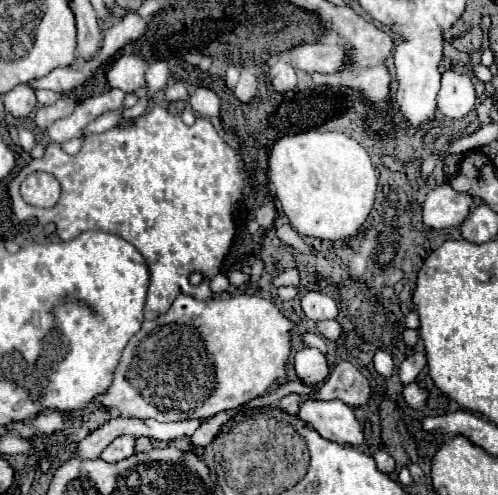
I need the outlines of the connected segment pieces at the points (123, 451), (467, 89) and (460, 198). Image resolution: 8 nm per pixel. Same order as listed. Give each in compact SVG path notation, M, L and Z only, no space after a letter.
M124 434L124 436L118 436L114 438L104 450L102 450L102 458L106 462L118 462L118 460L124 460L128 456L134 454L134 444L136 444L136 438L130 436L130 434Z
M448 68L442 74L442 88L438 92L438 108L446 118L464 118L476 104L476 92L470 74Z
M448 184L436 186L422 204L422 220L428 228L460 226L468 216L472 196L452 190Z

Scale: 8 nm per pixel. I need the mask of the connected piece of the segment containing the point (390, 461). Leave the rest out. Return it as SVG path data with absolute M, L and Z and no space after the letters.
M378 450L378 452L374 454L374 460L376 460L376 466L378 466L382 472L386 472L386 474L392 474L392 472L396 470L396 462L394 462L394 458L392 458L386 450Z

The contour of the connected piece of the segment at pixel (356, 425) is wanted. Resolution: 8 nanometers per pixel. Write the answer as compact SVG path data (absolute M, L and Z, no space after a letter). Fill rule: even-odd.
M308 398L300 404L298 418L312 426L322 438L336 444L362 444L362 426L350 406L340 400L314 400Z

